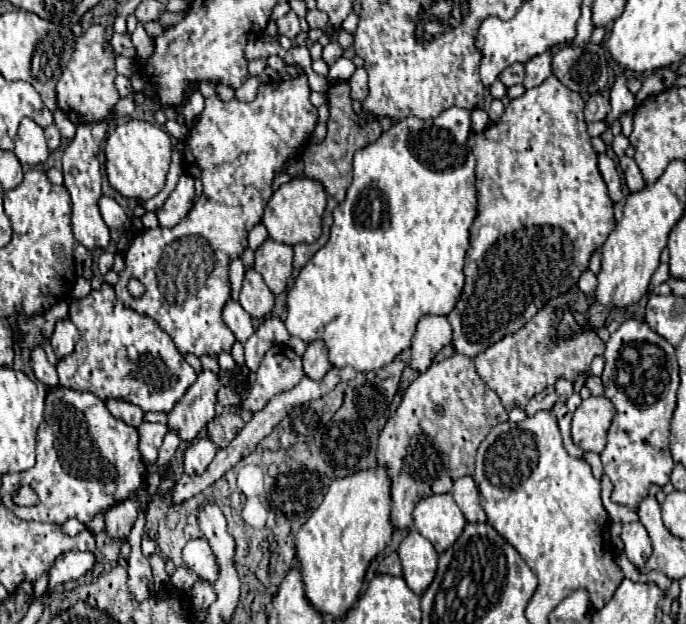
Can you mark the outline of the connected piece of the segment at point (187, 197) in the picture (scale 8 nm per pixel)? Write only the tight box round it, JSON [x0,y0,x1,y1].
[157,175,195,227]

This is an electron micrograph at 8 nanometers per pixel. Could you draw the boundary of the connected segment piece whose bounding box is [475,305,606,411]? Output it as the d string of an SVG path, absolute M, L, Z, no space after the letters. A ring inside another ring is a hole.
M543 307L527 325L523 325L517 333L511 333L509 337L503 337L497 345L491 345L485 353L479 353L475 357L475 369L483 383L497 393L501 399L501 405L511 411L513 407L523 409L527 401L541 393L545 387L553 385L559 377L575 382L580 373L585 372L585 385L591 391L591 395L603 395L603 385L599 377L593 377L590 373L590 364L595 356L602 356L605 351L605 343L597 337L595 331L581 329L569 309L563 311L563 317L557 321L555 307ZM553 337L557 337L557 345L553 343Z

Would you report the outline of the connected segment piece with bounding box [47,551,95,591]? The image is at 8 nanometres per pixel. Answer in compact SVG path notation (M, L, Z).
M63 553L47 571L49 591L53 591L59 583L67 583L71 579L79 579L95 565L95 555L89 553Z

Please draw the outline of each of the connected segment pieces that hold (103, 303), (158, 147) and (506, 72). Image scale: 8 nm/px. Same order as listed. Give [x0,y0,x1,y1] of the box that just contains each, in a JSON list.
[[57,283,195,413],[105,119,173,201],[499,63,523,87]]

